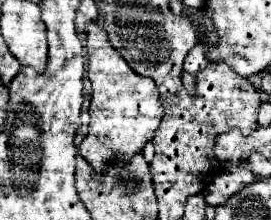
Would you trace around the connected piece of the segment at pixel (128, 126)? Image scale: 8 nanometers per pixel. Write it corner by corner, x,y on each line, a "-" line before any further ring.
97,23
87,25
87,77
93,87
91,105
89,105
89,133
79,145
79,153
93,165
95,173
105,173
103,163
117,157
131,159
131,155
147,141
153,139
153,133
163,117
163,107
159,101
157,87
153,79
135,75
133,69
121,59
119,51
113,51
107,31
97,27

